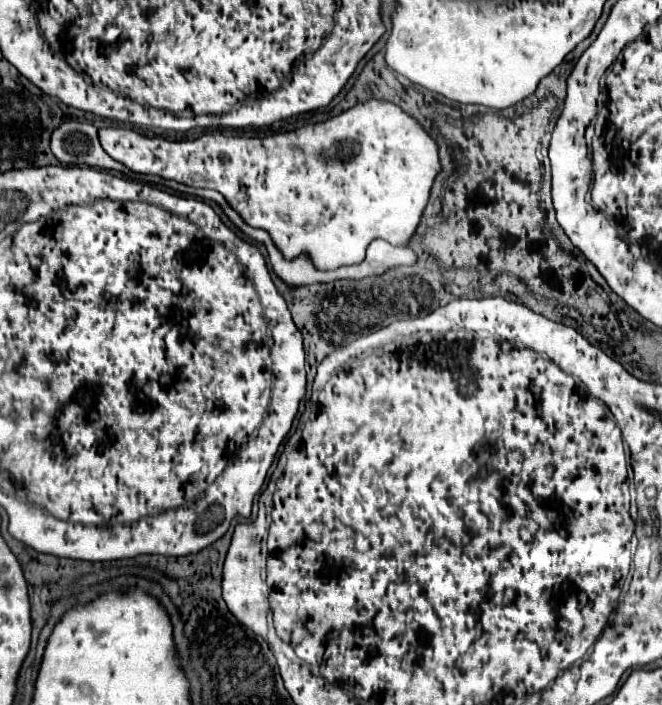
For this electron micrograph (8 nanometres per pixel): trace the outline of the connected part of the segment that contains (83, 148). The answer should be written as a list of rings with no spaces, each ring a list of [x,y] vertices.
[[[66,121],[52,133],[52,153],[64,165],[90,165],[124,173],[126,167],[114,161],[98,141],[98,129],[92,123]]]

